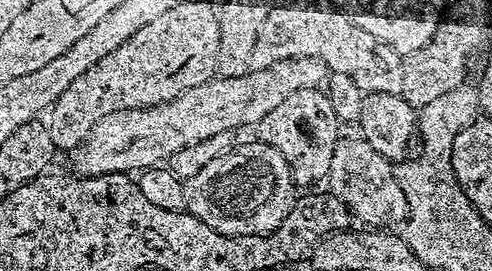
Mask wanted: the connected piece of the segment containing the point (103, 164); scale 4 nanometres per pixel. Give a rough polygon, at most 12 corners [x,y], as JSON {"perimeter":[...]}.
{"perimeter":[[325,64],[214,75],[165,105],[115,111],[72,150],[86,177],[160,166],[256,127]]}

